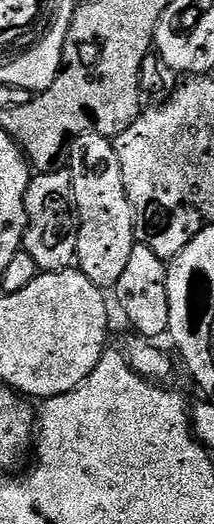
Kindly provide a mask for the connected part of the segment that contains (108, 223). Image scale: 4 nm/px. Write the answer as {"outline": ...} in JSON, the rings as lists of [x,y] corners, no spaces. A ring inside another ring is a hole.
{"outline":[[[85,133],[69,142],[68,157],[69,153],[68,172],[74,180],[72,204],[78,223],[76,265],[98,289],[110,291],[117,286],[120,275],[124,275],[136,244],[134,216],[128,203],[118,152],[114,150],[111,138]]]}

